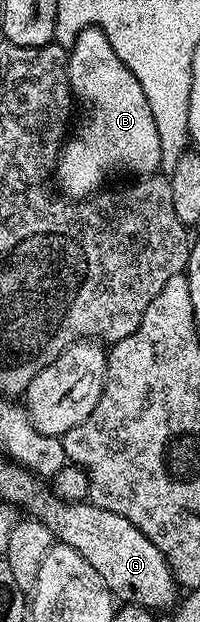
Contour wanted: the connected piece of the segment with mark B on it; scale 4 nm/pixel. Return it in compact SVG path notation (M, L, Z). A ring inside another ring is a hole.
M88 26L77 33L67 53L69 87L81 119L75 122L77 135L66 137L57 156L56 189L70 200L80 200L100 191L112 174L156 175L162 169L159 128L155 128L155 116L151 116L151 104L147 104L139 80L115 56L111 40L102 30Z

